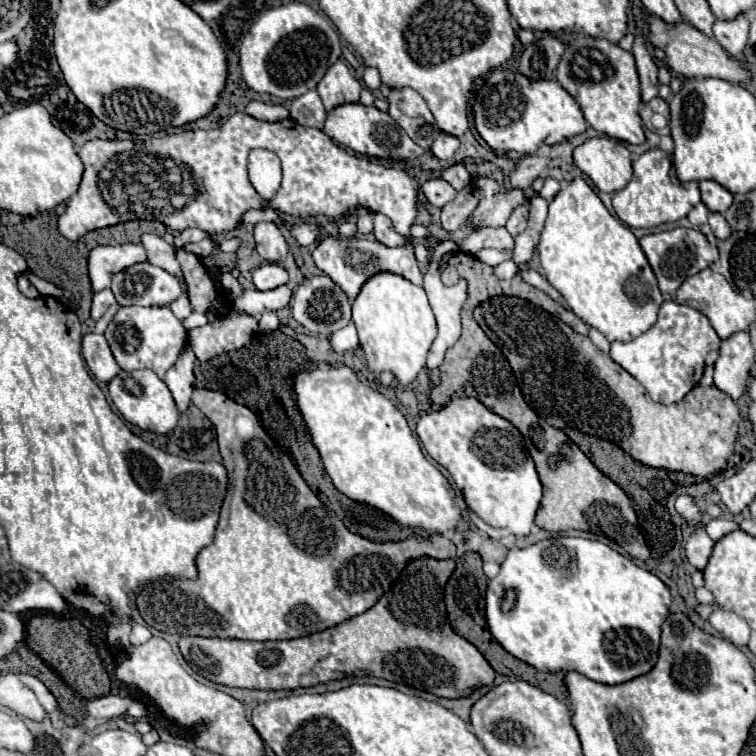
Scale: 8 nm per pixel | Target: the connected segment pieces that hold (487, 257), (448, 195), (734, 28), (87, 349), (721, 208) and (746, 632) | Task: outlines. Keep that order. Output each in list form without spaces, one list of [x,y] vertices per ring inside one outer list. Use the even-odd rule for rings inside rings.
[[[480,249],[478,253],[476,253],[476,257],[480,259],[480,261],[484,261],[484,263],[488,263],[488,265],[498,265],[498,263],[502,263],[502,261],[506,261],[506,259],[512,259],[512,251],[508,251],[508,253],[500,253],[498,249]]]
[[[442,177],[426,181],[420,189],[422,189],[426,201],[428,201],[430,205],[434,205],[434,207],[444,207],[444,205],[446,205],[448,201],[452,201],[454,195],[456,195],[454,189],[452,189],[452,185],[446,183]]]
[[[736,17],[736,21],[716,21],[714,39],[724,47],[730,57],[738,57],[748,41],[748,19]]]
[[[98,333],[84,335],[84,339],[82,339],[82,355],[86,359],[88,369],[92,371],[92,375],[98,381],[110,383],[110,379],[114,379],[120,373],[120,367],[114,361],[112,351],[110,351],[104,335],[98,335]]]
[[[700,181],[700,195],[702,203],[712,211],[712,213],[726,213],[726,209],[732,205],[732,193],[718,185],[716,181]]]
[[[716,609],[710,617],[710,624],[721,633],[721,637],[734,643],[736,647],[748,645],[750,639],[750,627],[748,623],[730,611]]]

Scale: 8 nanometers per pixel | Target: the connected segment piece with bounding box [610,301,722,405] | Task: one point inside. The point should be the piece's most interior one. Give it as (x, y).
(668, 359)

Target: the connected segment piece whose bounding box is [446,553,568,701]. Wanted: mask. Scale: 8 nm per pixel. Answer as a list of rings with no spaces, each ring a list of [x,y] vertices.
[[[466,553],[466,557],[462,559],[462,563],[458,563],[456,571],[452,573],[452,577],[448,579],[448,585],[446,585],[446,609],[448,609],[448,617],[450,617],[450,623],[452,623],[452,629],[456,629],[456,633],[460,633],[464,639],[468,639],[472,645],[476,645],[496,673],[502,673],[502,675],[512,677],[512,679],[524,679],[530,685],[536,685],[542,691],[554,695],[556,699],[566,701],[568,699],[568,689],[566,689],[564,673],[542,673],[542,671],[534,669],[532,665],[528,665],[528,663],[516,659],[514,655],[510,655],[492,637],[492,633],[488,631],[488,625],[486,625],[486,615],[484,615],[486,585],[488,585],[488,577],[482,571],[480,555],[478,553]]]

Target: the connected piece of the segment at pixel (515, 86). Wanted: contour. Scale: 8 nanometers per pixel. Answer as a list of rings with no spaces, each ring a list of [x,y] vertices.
[[[494,69],[482,83],[474,101],[476,129],[494,151],[534,153],[540,145],[556,145],[586,131],[580,105],[558,81],[530,81],[528,77]]]

